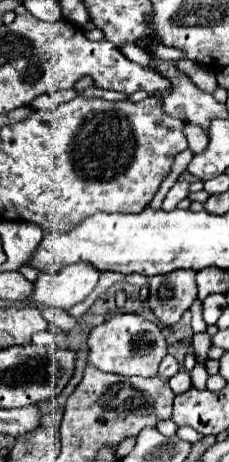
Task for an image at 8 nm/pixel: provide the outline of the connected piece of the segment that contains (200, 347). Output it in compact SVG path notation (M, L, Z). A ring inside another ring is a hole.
M203 331L203 333L195 333L193 335L193 347L197 351L197 357L205 363L207 361L207 351L211 347L211 337Z

